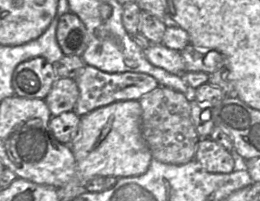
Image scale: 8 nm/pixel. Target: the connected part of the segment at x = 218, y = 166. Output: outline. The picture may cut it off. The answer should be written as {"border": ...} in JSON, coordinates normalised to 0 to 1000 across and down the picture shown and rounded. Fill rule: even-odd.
{"border":[[[808,687],[765,697],[750,796],[812,861],[888,861],[908,846],[892,756]]]}

